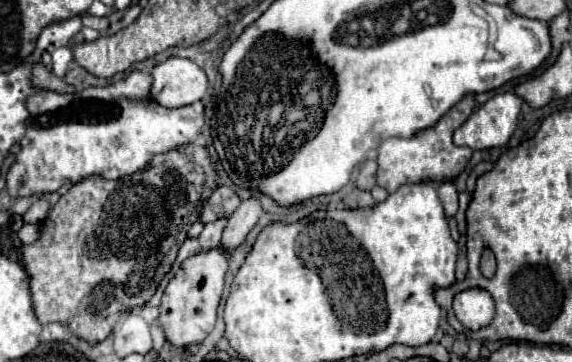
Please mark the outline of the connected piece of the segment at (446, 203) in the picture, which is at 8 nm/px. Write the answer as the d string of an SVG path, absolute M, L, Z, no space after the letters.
M443 182L437 190L437 196L445 208L447 218L455 216L455 212L457 212L457 190L455 190L455 186L451 182Z

